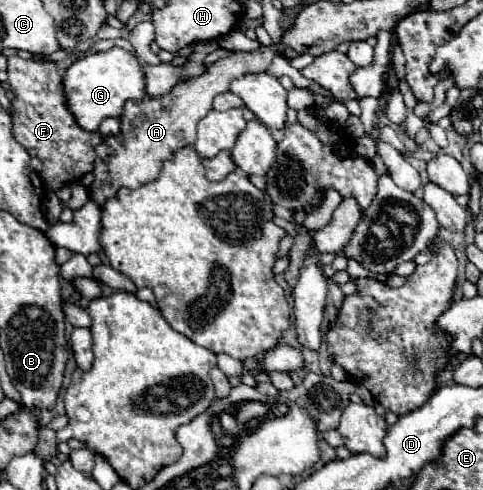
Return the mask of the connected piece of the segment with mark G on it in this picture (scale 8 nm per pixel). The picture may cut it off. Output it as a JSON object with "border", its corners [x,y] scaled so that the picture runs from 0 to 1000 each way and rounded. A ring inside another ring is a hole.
{"border":[[[236,94],[228,102],[195,106],[157,122],[137,143],[133,188],[141,200],[141,220],[157,237],[157,249],[174,265],[199,269],[215,241],[248,241],[265,204],[290,208],[302,196],[302,159],[286,114],[269,102]]]}

